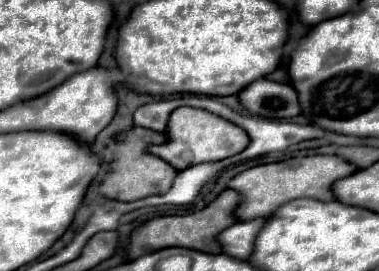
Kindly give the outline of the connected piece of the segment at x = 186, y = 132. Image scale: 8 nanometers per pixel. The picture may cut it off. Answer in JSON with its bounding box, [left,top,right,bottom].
[151,107,249,171]

